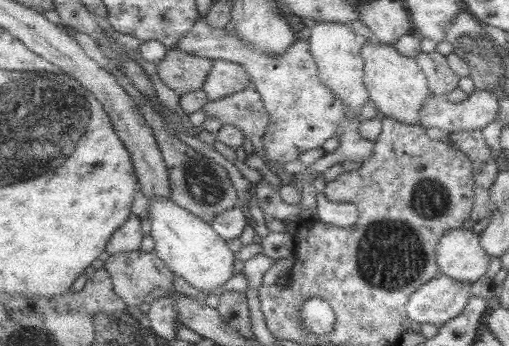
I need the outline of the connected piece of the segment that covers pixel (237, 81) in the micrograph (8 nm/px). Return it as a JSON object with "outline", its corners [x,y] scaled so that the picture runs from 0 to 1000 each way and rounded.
{"outline":[[[420,171],[420,199],[401,260],[411,289],[430,289],[495,251],[499,234],[481,188],[454,173]]]}

